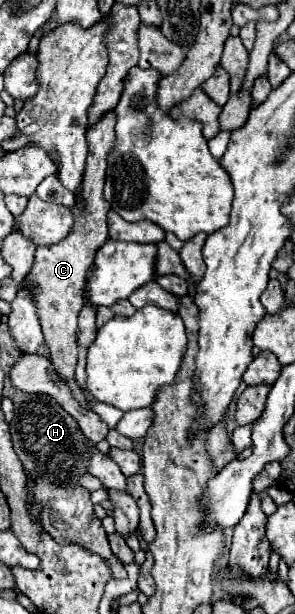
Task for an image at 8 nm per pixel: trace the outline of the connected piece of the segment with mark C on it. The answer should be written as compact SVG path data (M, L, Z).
M108 111L104 113L96 125L92 125L86 133L90 155L86 159L86 171L84 171L84 195L86 195L86 209L84 219L80 219L80 211L72 209L76 215L76 227L72 227L72 235L68 239L62 239L56 245L46 245L36 249L36 261L26 279L32 279L40 285L38 291L38 307L40 307L40 323L46 343L50 345L50 359L62 379L68 381L72 391L76 393L76 399L80 405L88 407L88 401L84 399L82 391L78 389L74 381L74 367L76 367L76 331L78 331L78 313L84 307L82 303L82 289L86 285L86 271L92 265L94 251L102 247L102 243L108 239L108 227L106 227L106 215L110 211L108 201L104 199L104 181L106 181L106 165L108 155L112 153L116 145L116 113Z

